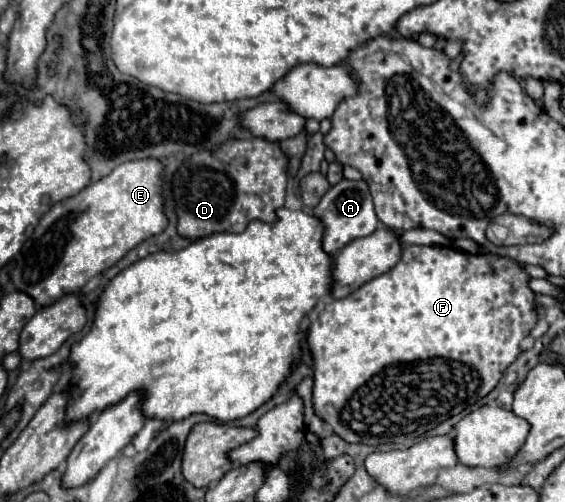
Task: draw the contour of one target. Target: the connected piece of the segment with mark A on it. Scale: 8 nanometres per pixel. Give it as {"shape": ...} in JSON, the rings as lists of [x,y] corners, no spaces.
{"shape":[[[343,179],[335,187],[331,187],[323,195],[323,199],[313,207],[313,215],[325,227],[323,251],[327,255],[335,255],[349,241],[357,239],[357,237],[367,237],[379,227],[379,219],[377,219],[375,209],[373,209],[373,199],[371,199],[371,193],[369,193],[369,187],[367,187],[365,181],[347,181],[347,179]]]}

